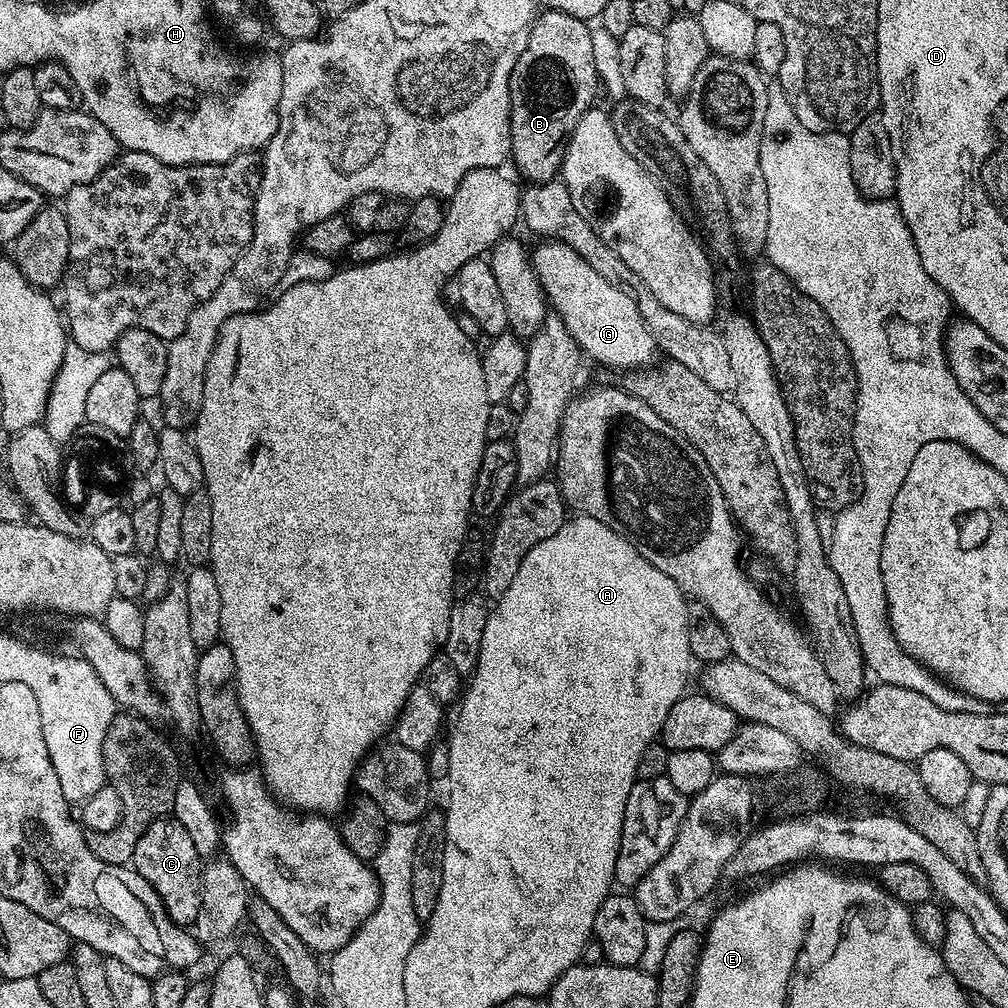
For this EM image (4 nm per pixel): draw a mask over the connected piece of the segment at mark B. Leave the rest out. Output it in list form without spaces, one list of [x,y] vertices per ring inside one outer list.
[[[544,10],[539,13],[532,21],[532,29],[530,30],[530,38],[526,38],[526,50],[522,50],[522,54],[518,54],[518,62],[514,62],[514,70],[510,74],[510,134],[512,135],[512,151],[510,153],[511,163],[516,163],[516,168],[525,176],[525,181],[533,184],[543,184],[546,180],[551,180],[561,171],[564,163],[564,146],[569,136],[571,136],[574,126],[578,122],[578,118],[582,118],[582,114],[586,114],[589,108],[593,107],[596,96],[596,88],[598,89],[598,79],[595,72],[593,47],[591,46],[591,34],[593,29],[589,27],[585,21],[579,20],[572,14]]]

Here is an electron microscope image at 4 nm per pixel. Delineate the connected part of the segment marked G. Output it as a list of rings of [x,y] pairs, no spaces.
[[[559,240],[540,242],[536,249],[531,249],[530,257],[545,301],[559,316],[566,330],[570,330],[574,342],[587,359],[589,356],[608,368],[636,368],[632,370],[640,370],[643,364],[653,363],[651,360],[658,356],[656,340],[646,322],[642,322],[642,314],[638,314],[633,293],[610,286],[602,274],[590,267],[586,258]]]

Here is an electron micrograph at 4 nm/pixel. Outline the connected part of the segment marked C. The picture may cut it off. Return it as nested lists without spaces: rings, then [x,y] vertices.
[[[161,818],[149,824],[134,846],[130,864],[138,875],[146,878],[173,922],[181,926],[195,925],[200,905],[202,858],[182,822],[174,818]]]

